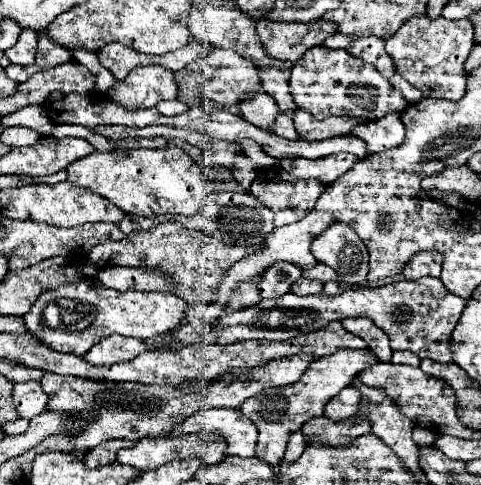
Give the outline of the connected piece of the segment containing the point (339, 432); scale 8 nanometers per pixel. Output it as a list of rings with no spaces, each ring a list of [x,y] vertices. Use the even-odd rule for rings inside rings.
[[[316,417],[302,427],[302,433],[306,437],[306,443],[318,441],[322,445],[340,447],[340,445],[350,445],[350,441],[362,433],[370,433],[370,423],[366,417],[362,417],[358,423],[352,421],[332,423],[326,417]]]

